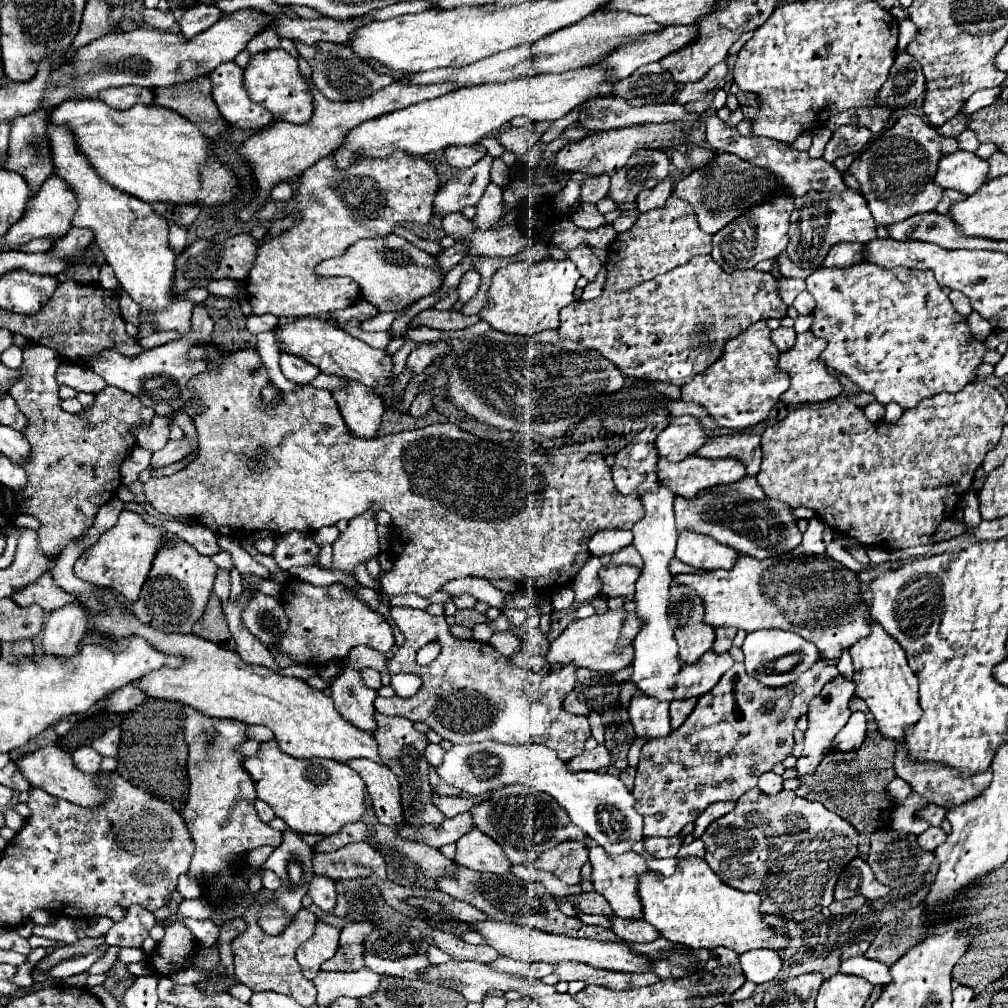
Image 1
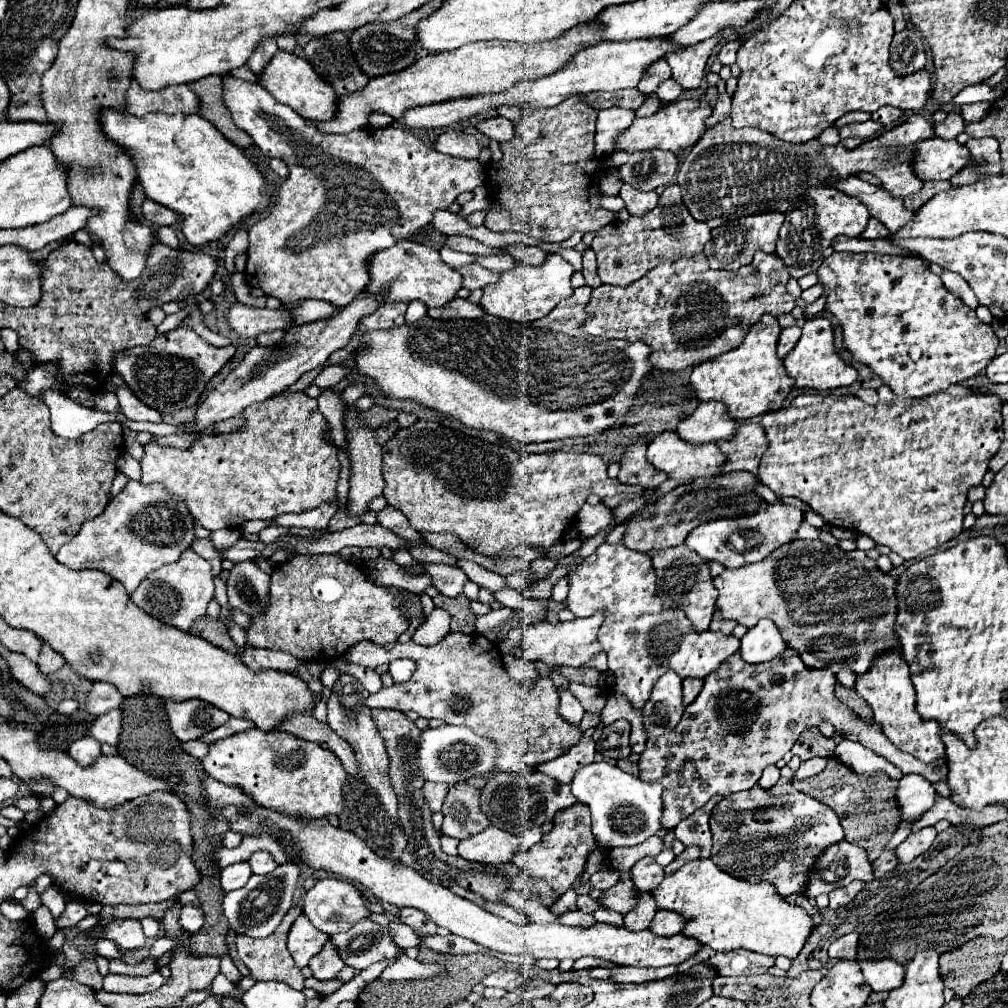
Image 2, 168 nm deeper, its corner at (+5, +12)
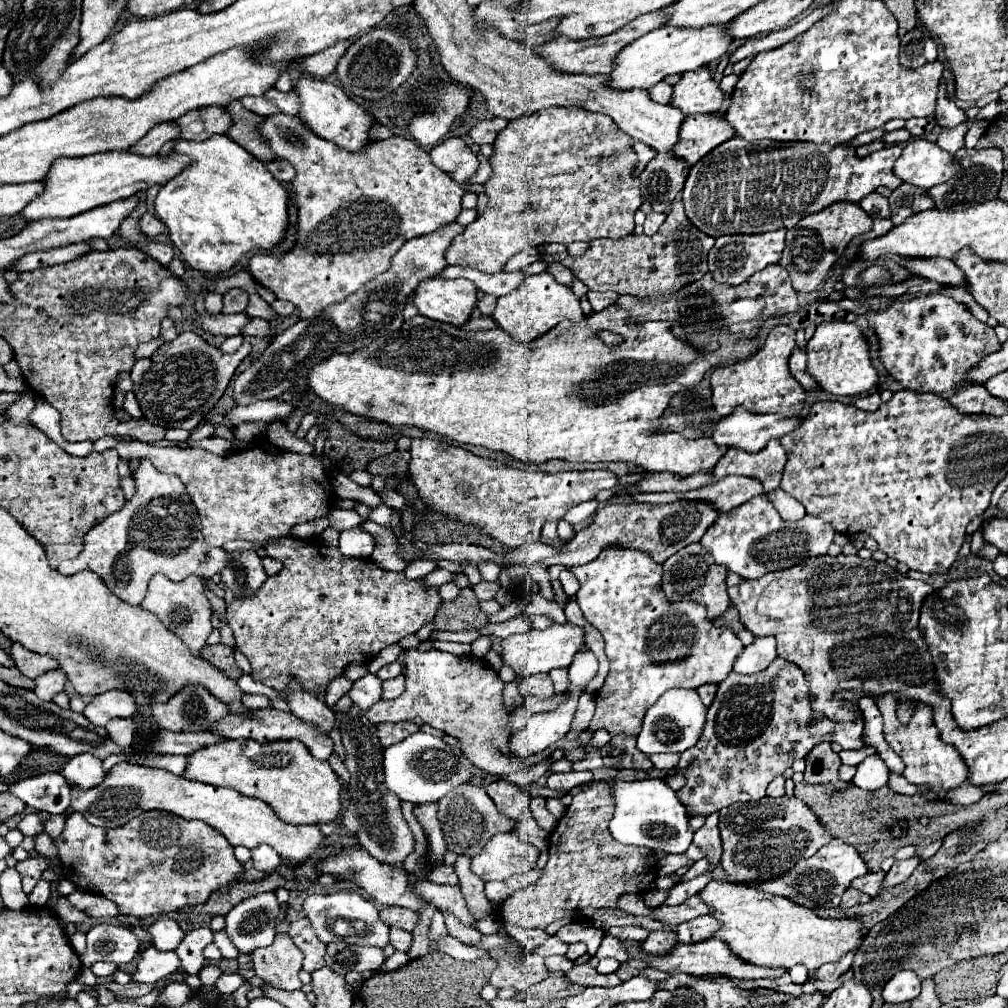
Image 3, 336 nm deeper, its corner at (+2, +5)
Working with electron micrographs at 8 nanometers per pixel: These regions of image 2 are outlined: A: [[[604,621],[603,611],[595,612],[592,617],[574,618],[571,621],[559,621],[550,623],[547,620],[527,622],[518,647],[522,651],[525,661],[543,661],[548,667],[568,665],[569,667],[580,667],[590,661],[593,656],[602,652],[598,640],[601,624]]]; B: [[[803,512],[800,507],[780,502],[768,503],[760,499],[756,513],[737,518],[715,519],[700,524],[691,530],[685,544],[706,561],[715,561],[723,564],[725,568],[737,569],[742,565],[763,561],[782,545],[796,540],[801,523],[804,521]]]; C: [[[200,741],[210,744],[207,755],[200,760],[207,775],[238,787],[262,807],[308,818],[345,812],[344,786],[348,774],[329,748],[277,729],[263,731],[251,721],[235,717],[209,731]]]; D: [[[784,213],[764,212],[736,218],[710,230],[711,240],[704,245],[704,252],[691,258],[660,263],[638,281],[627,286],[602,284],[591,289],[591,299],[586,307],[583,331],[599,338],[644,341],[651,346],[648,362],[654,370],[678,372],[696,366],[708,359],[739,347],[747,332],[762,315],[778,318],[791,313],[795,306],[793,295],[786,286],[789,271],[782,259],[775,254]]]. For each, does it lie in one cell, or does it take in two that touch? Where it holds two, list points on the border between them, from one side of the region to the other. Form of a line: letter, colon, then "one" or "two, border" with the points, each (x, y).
A: one
B: one
C: two, border (254, 727), (230, 734), (210, 744)
D: two, border (704, 252), (712, 268), (726, 270), (736, 270), (749, 263), (759, 250), (774, 253)

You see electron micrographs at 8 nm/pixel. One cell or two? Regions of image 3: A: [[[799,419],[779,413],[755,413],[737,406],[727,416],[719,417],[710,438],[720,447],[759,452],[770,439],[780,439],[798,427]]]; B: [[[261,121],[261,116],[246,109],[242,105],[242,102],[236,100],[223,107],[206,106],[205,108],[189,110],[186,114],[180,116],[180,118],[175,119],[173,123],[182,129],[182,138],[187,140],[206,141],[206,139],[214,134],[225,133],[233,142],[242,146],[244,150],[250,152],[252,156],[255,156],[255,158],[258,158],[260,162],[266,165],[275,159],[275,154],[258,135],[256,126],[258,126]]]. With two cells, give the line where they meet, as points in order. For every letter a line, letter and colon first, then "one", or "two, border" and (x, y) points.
A: one
B: two, border (223, 106), (224, 111), (231, 118), (231, 123), (225, 133)

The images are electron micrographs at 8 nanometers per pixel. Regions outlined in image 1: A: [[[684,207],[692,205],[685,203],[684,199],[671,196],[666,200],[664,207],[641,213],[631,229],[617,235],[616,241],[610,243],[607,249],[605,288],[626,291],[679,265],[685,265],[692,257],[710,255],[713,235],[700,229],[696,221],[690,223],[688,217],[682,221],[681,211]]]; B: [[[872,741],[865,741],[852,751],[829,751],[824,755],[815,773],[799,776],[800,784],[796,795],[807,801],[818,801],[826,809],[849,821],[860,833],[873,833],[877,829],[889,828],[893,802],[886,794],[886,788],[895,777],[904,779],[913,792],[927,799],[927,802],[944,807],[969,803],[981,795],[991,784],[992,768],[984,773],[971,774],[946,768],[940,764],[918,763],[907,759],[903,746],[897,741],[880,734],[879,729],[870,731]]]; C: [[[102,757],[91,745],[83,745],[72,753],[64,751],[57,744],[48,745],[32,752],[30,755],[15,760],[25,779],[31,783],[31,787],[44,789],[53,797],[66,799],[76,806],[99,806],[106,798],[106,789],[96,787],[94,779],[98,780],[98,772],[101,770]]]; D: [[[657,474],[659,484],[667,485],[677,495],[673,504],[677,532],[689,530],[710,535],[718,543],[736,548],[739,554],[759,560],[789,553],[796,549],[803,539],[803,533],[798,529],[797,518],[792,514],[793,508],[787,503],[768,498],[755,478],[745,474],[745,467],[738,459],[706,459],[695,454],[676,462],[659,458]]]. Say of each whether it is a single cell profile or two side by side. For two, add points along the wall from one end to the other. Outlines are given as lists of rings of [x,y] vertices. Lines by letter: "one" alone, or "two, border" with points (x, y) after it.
A: one
B: two, border (898, 743), (895, 746), (892, 760), (893, 769), (897, 776)
C: two, border (71, 753), (71, 761), (80, 771), (96, 774)
D: two, border (747, 476), (730, 484), (710, 486), (690, 498), (677, 496)

